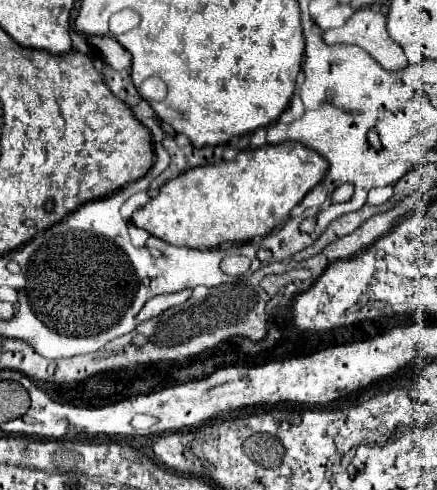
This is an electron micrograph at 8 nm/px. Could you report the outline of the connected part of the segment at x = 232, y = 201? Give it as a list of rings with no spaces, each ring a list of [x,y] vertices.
[[[293,140],[275,146],[267,144],[257,150],[241,152],[231,162],[199,166],[169,180],[155,198],[151,198],[143,208],[139,208],[133,214],[131,222],[147,230],[149,234],[165,240],[167,244],[189,246],[199,250],[217,248],[223,242],[251,242],[275,230],[289,216],[289,212],[305,198],[305,194],[323,180],[325,174],[327,174],[327,160],[323,160],[319,152]]]

